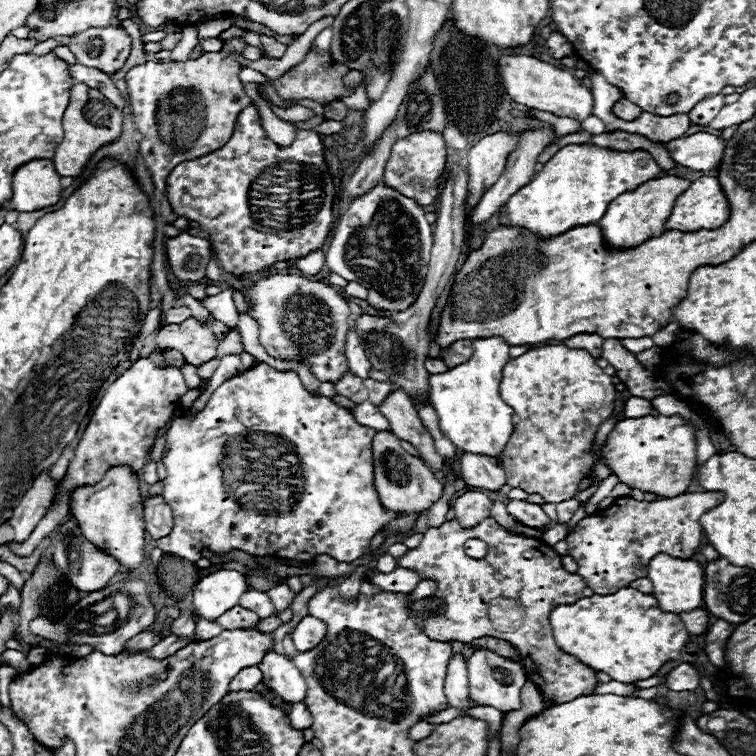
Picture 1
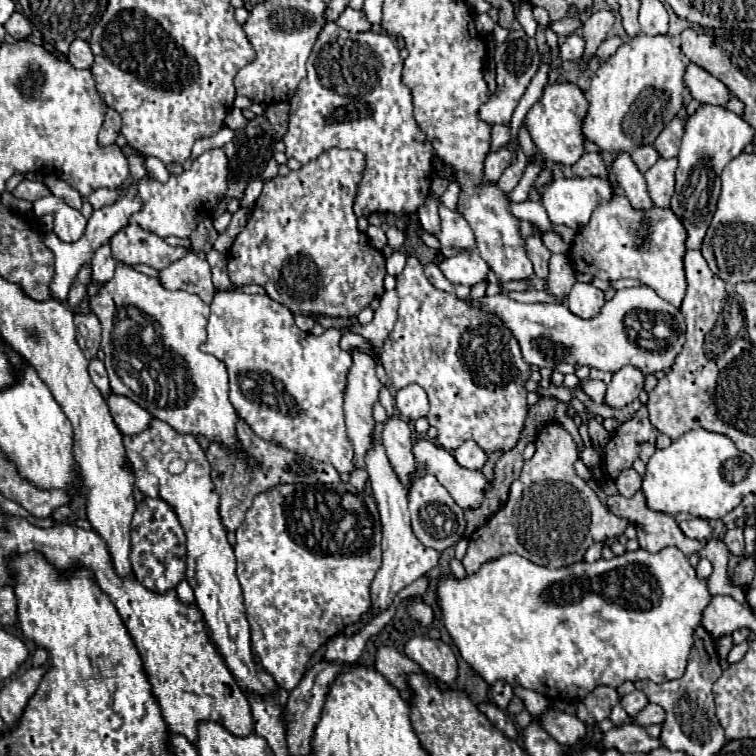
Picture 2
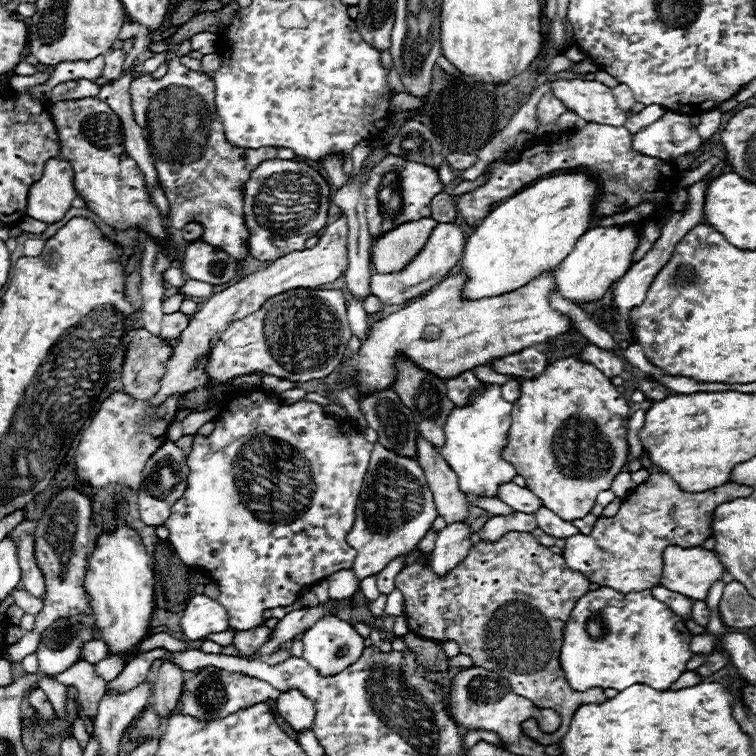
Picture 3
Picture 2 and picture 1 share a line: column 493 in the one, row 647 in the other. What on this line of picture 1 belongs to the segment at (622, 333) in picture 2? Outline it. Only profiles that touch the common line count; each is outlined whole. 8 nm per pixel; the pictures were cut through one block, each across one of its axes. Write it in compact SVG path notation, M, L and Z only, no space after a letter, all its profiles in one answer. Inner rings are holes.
M306 616L300 620L300 624L294 628L290 636L296 650L306 652L312 650L316 644L320 644L320 640L326 636L326 624L314 616Z

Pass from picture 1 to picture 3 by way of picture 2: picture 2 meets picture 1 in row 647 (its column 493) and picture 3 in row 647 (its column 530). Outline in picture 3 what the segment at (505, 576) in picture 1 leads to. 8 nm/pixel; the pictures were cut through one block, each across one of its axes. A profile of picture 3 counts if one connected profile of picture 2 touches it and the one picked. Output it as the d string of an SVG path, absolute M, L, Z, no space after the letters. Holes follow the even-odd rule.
M508 532L496 544L478 542L478 546L470 548L468 556L444 578L438 578L430 570L430 566L424 566L424 556L420 562L404 568L396 576L396 588L404 594L404 612L406 612L408 624L412 628L412 620L414 620L414 632L418 636L432 638L436 642L454 640L460 648L460 654L470 656L476 662L476 666L500 672L510 682L514 694L528 698L536 708L552 708L562 716L562 724L554 734L542 732L534 718L524 722L522 726L524 732L544 746L556 744L562 740L562 736L570 728L570 720L578 710L578 706L602 704L606 700L602 688L590 688L586 692L578 692L570 688L560 666L564 624L570 618L576 600L590 592L588 586L590 586L590 580L584 574L570 570L562 554L552 554L550 548L542 546L528 532Z

